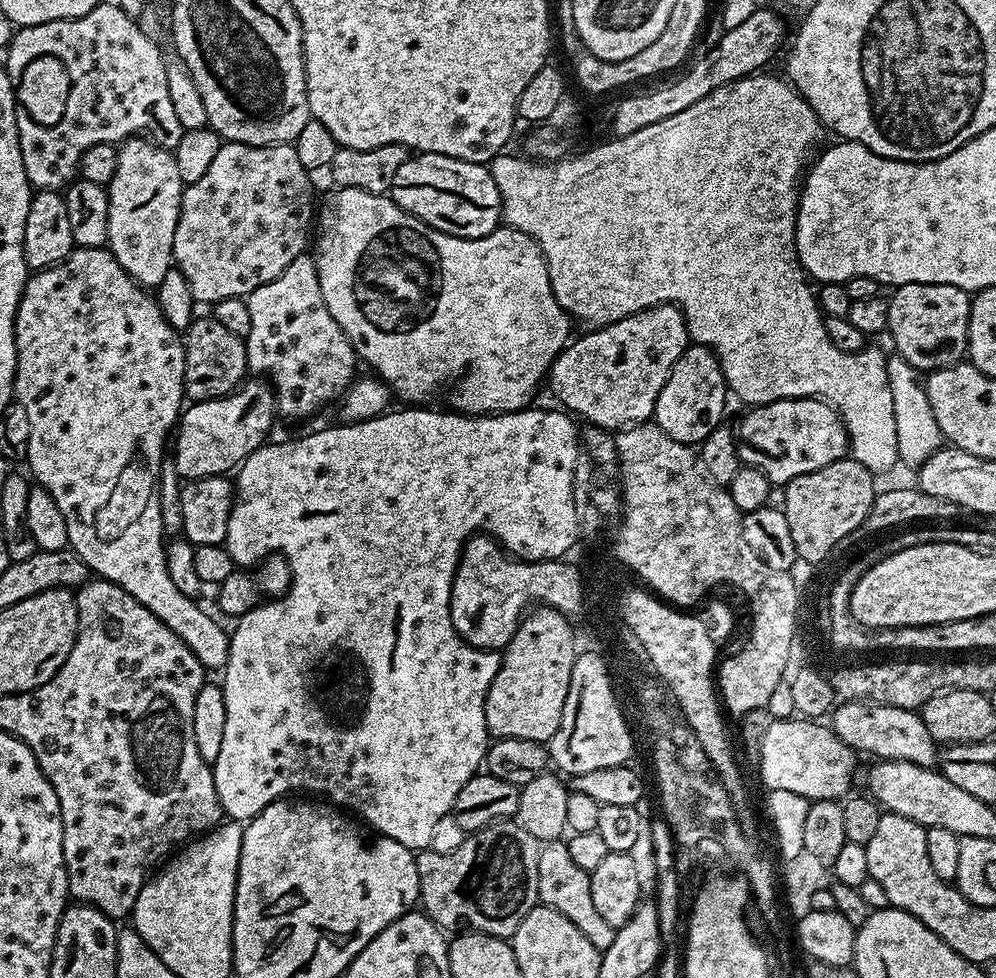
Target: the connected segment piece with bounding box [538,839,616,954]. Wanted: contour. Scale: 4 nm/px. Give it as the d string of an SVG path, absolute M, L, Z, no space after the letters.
M563 839L545 843L540 849L538 858L538 894L539 903L546 908L558 910L562 918L570 918L578 930L592 943L594 950L603 954L610 950L614 943L616 929L610 926L599 914L594 906L594 898L590 895L590 873L577 866L574 858L570 858L570 850Z

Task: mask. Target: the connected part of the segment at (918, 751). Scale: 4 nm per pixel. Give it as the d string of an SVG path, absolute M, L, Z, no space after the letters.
M844 702L831 713L830 727L838 738L842 738L842 742L857 753L876 756L872 758L877 761L901 760L914 762L914 766L923 768L937 767L938 745L930 738L930 730L926 730L926 722L922 722L919 711L898 706Z

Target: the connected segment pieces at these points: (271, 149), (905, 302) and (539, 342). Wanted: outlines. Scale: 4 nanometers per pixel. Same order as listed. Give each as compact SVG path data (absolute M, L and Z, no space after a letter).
M231 142L221 143L218 155L214 157L214 163L207 168L206 174L198 178L198 182L187 185L184 195L180 198L180 217L178 226L174 230L174 250L172 258L175 267L179 268L180 273L190 282L190 294L201 305L208 304L214 306L220 300L234 298L235 296L247 298L251 292L258 290L258 286L266 286L266 282L274 282L294 258L305 255L304 248L310 244L310 233L314 228L314 204L312 208L312 180L309 169L302 166L298 158L295 147L292 144L267 144L266 146L250 146L249 144L233 144Z
M906 283L899 285L890 296L887 308L888 336L892 338L895 353L906 359L919 372L936 371L959 363L968 348L969 310L971 297L960 287L940 283Z
M337 187L332 191L336 192L330 193L325 198L324 205L321 208L319 205L318 208L318 231L314 236L315 244L317 240L316 252L314 251L316 273L322 286L322 298L330 310L330 314L334 314L334 322L338 322L338 326L342 326L357 357L363 363L365 360L373 368L371 371L383 380L395 395L397 392L404 402L431 401L428 399L439 388L444 388L456 380L456 385L452 388L451 407L465 416L491 416L503 411L521 412L522 409L529 407L533 403L532 395L535 394L536 387L545 383L549 368L555 362L556 355L568 347L570 337L573 335L572 328L574 329L572 317L566 310L562 310L562 306L558 306L558 302L554 298L546 258L542 254L538 242L534 242L534 238L522 234L522 230L507 226L496 228L482 238L458 238L434 230L416 216L402 211L387 195L370 194L366 190L357 188Z

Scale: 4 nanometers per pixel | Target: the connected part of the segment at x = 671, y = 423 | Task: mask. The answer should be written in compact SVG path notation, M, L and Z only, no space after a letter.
M692 344L674 362L666 386L656 399L654 422L672 439L689 446L699 445L714 429L721 427L724 416L726 385L720 360L712 349L703 344Z

